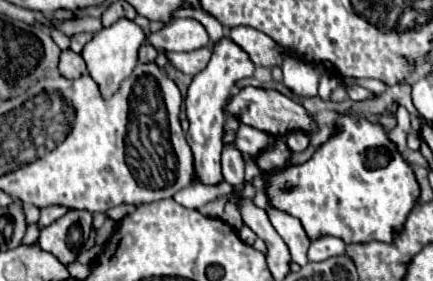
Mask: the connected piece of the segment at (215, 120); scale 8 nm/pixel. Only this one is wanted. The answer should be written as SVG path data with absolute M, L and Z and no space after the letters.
M224 37L218 45L212 47L212 61L206 65L206 69L202 69L198 75L194 75L190 87L188 87L188 95L186 95L186 115L190 121L190 129L186 133L186 141L192 149L194 155L194 177L196 183L202 185L218 185L224 181L222 177L222 167L220 167L220 153L222 153L222 127L226 121L226 103L232 95L232 87L236 85L236 81L250 77L254 71L252 61L248 59L248 55L242 49L236 49L236 45L232 45L232 41L228 41L228 37Z

